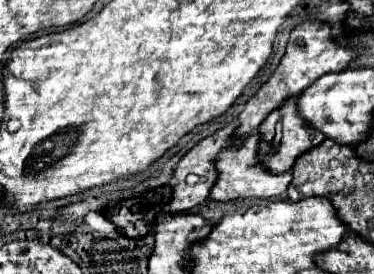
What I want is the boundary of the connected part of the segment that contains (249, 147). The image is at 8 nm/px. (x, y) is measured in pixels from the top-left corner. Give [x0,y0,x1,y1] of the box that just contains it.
[210,133,292,201]

